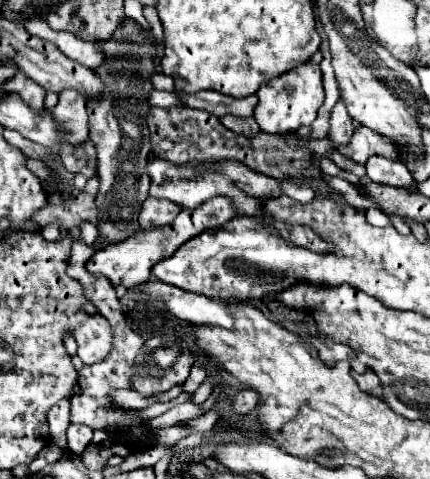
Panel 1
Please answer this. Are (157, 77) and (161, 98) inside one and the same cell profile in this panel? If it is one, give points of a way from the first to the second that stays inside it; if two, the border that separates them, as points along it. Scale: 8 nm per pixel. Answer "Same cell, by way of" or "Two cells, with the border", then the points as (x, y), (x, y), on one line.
Two cells, with the border (155, 89), (173, 92)

